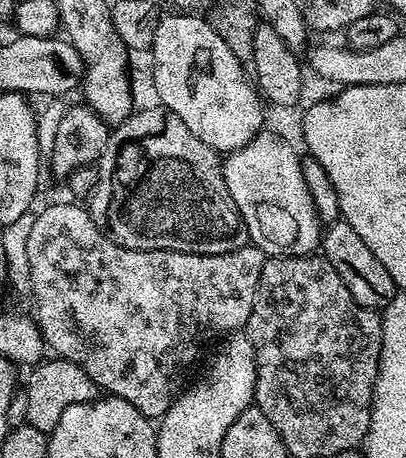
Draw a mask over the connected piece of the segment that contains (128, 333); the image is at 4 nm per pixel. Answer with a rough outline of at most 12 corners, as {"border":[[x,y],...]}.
{"border":[[66,201],[27,241],[42,336],[161,419],[245,330],[267,259],[120,247]]}

